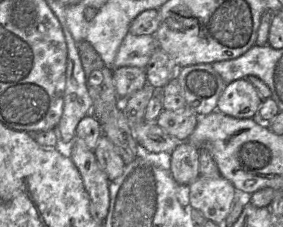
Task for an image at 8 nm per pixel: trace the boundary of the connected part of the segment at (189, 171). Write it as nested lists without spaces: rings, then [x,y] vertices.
[[[184,141],[171,153],[170,173],[182,186],[189,186],[200,176],[199,147]]]

